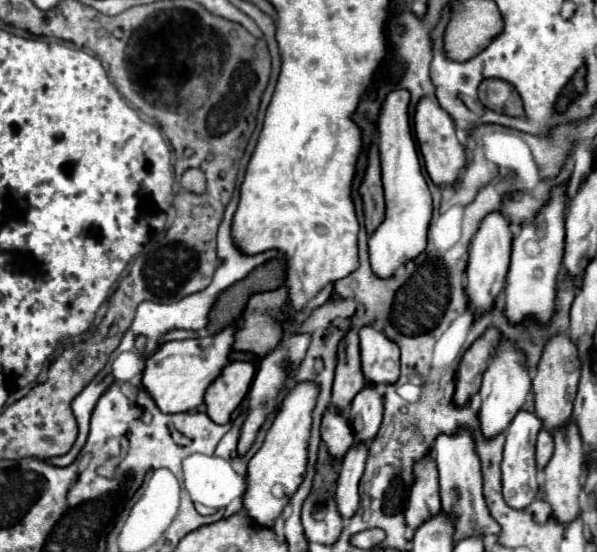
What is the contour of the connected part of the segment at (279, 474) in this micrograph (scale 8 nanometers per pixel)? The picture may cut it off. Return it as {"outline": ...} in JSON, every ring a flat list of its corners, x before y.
{"outline":[[312,381,296,383,296,387,284,397,270,429,266,431,264,443,258,453,248,461,248,487,244,493,244,511,246,515,262,527,272,527,278,515,282,513,286,501,300,487,306,473,308,459,308,439,312,427,312,411,316,407,320,387]]}

